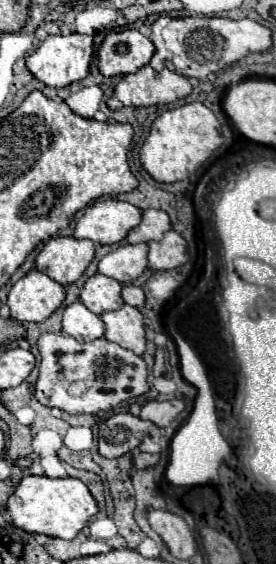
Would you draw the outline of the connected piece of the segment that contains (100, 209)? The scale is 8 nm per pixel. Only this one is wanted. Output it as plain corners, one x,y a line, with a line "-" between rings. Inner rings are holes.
100,199
78,219
72,237
90,239
98,245
114,245
126,239
128,231
140,223
140,215
140,209
130,203

